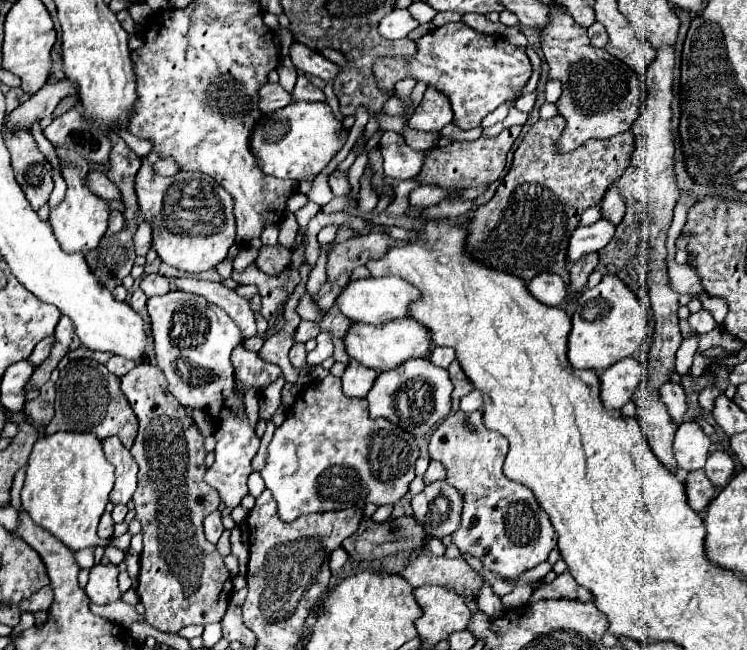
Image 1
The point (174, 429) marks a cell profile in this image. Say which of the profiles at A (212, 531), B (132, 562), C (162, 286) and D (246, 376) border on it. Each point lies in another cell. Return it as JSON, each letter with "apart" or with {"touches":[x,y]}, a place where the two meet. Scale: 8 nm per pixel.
{"A":{"touches":[203,528]},"B":{"touches":[138,572]},"C":"apart","D":"apart"}

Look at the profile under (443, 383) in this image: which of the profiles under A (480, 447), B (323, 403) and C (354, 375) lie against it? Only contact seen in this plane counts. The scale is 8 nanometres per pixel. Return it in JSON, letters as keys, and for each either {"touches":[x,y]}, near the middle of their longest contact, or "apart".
{"A":{"touches":[440,422]},"B":{"touches":[389,420]},"C":{"touches":[372,386]}}

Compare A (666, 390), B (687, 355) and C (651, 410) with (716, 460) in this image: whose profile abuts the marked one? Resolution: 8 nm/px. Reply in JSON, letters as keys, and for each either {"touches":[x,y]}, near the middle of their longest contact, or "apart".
{"A":"apart","B":"apart","C":"apart"}

